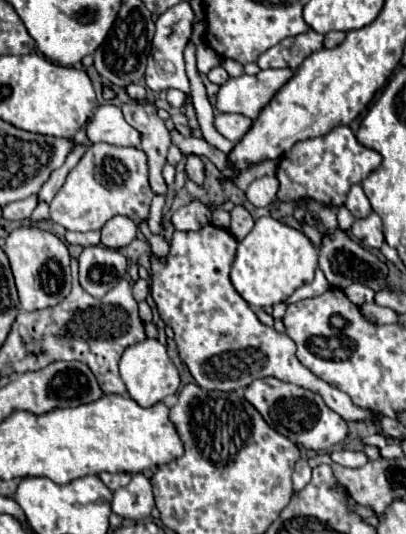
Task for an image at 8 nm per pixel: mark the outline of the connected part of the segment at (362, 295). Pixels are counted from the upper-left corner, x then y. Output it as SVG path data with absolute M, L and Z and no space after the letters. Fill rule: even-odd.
M362 283L350 285L344 293L346 293L346 297L348 297L352 303L358 305L358 307L360 307L362 303L374 301L374 291L372 291L370 287L364 287Z

